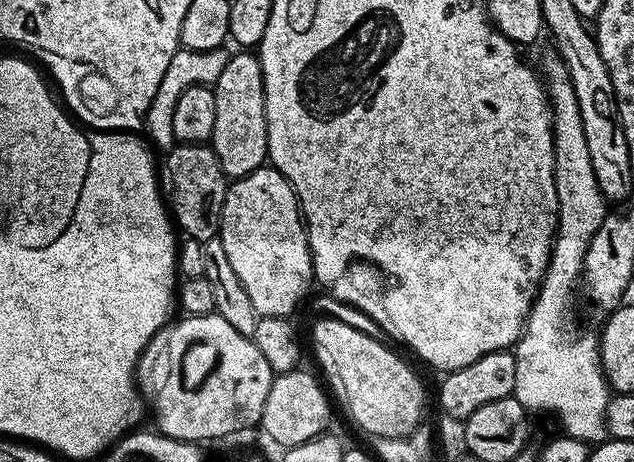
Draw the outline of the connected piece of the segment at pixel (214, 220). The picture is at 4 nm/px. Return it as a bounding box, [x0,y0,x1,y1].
[163,143,227,242]

